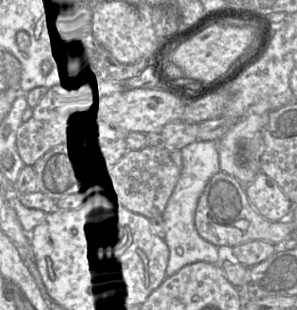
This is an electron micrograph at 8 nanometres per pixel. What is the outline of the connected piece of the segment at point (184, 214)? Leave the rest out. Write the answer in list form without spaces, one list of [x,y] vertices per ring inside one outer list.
[[[196,141],[181,149],[182,169],[161,215],[164,223],[164,242],[169,256],[165,269],[168,278],[182,267],[196,262],[220,264],[223,253],[230,255],[232,247],[217,247],[202,239],[196,231],[194,216],[198,200],[208,181],[220,172],[219,155],[216,141]]]

